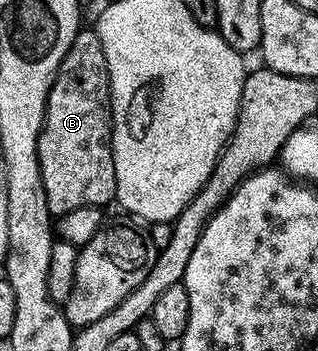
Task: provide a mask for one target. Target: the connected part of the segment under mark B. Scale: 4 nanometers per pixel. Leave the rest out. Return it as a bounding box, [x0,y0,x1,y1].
[36,28,115,216]

